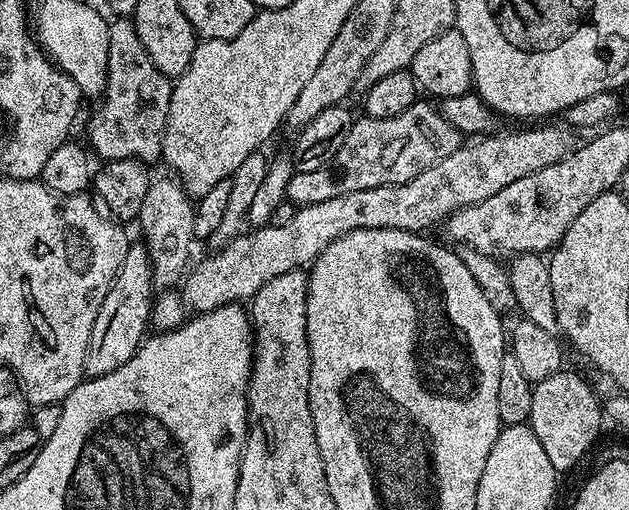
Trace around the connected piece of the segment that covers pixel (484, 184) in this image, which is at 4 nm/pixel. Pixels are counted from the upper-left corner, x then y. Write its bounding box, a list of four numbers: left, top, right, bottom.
[181,125,576,313]

